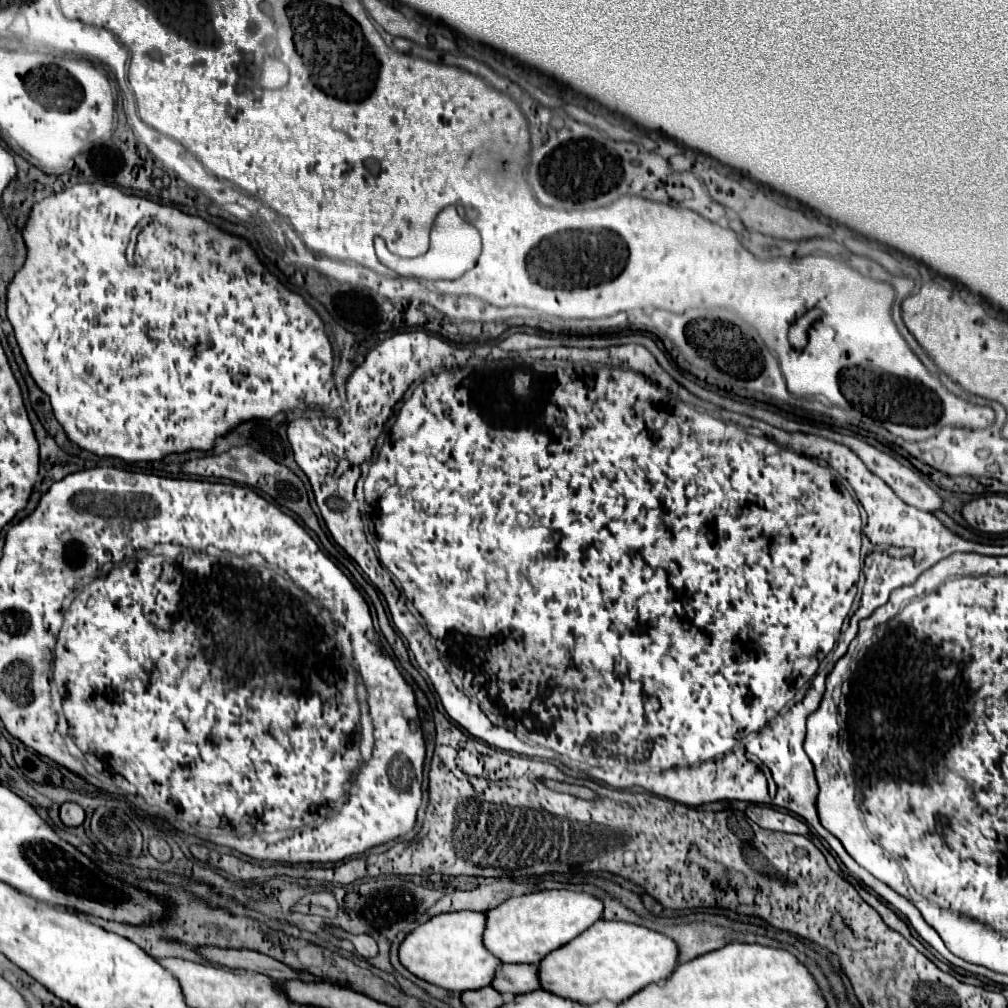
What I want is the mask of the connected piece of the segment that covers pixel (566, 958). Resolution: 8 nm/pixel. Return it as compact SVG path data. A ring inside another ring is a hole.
M599 920L569 946L547 954L539 964L539 980L541 988L581 1004L595 1004L603 998L623 1002L645 986L667 980L677 966L679 948L665 934L631 922Z

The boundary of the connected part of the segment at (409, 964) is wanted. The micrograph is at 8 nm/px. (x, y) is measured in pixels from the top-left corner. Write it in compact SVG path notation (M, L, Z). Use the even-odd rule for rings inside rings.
M471 910L433 916L429 922L407 934L399 948L401 964L421 980L427 980L445 990L465 992L489 986L501 962L483 946L483 930L487 926L485 918L487 916L483 912Z

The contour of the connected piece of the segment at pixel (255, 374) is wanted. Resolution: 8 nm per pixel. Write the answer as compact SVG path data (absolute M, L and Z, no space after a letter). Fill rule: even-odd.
M78 183L59 194L37 202L23 230L27 244L27 260L7 288L7 318L15 330L17 344L37 386L49 396L57 422L69 440L97 456L115 456L127 462L161 460L171 452L211 450L217 436L227 434L247 418L273 418L277 412L291 408L341 408L341 400L333 382L333 352L321 318L305 300L287 290L257 258L253 248L235 236L221 232L199 216L187 216L177 208L161 206L145 196L127 194L114 184ZM153 218L137 236L135 264L125 260L131 230L143 220Z

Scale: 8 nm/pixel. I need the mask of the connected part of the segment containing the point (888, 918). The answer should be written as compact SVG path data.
M859 888L859 894L861 894L861 898L867 902L867 904L871 904L879 914L881 914L881 918L883 918L883 922L891 928L891 930L895 930L895 932L899 932L907 942L915 942L915 938L913 938L913 934L911 934L911 930L907 928L907 924L901 920L901 918L897 918L895 916L895 912L893 910L889 910L883 902L879 902L875 896L871 896L869 892L865 892L863 888Z

